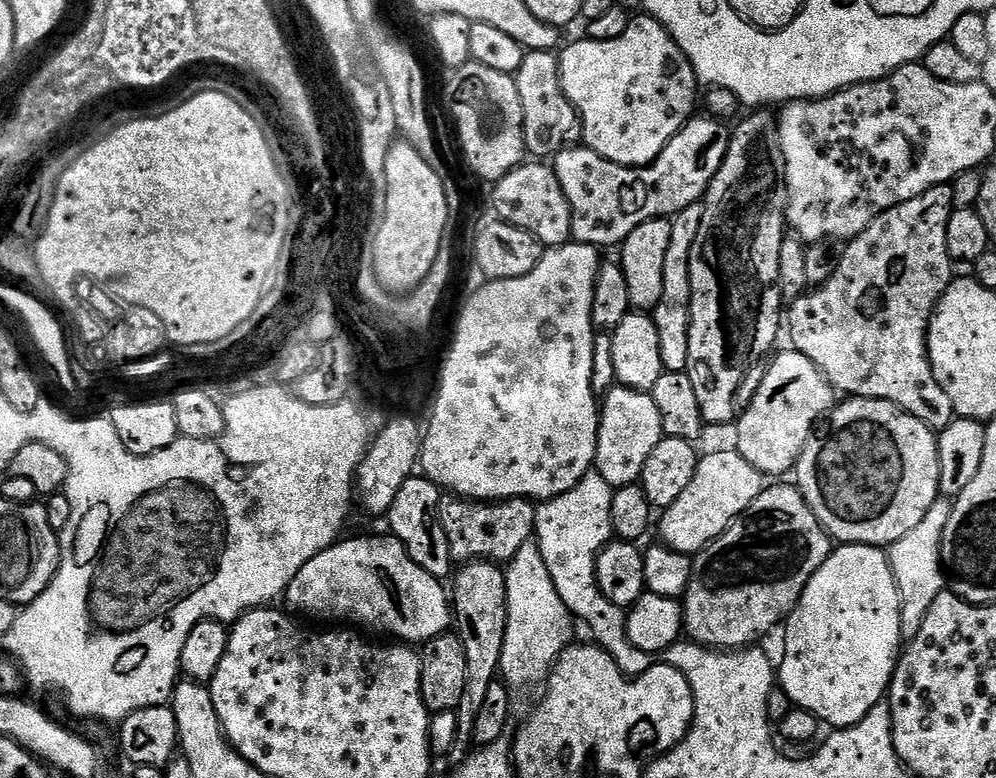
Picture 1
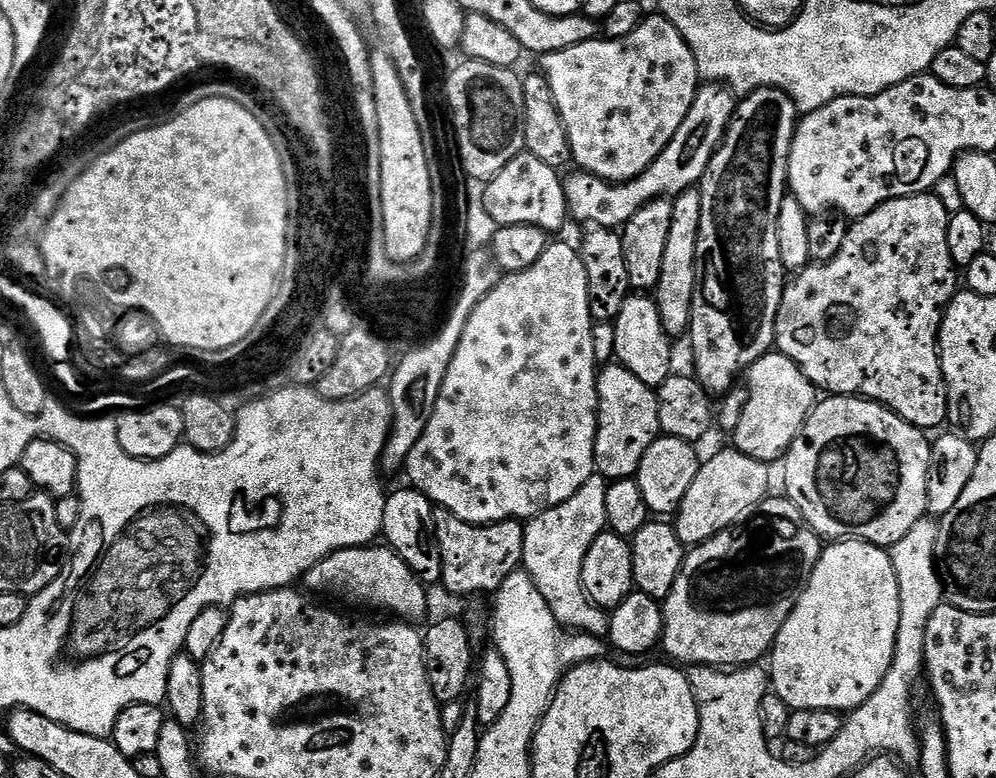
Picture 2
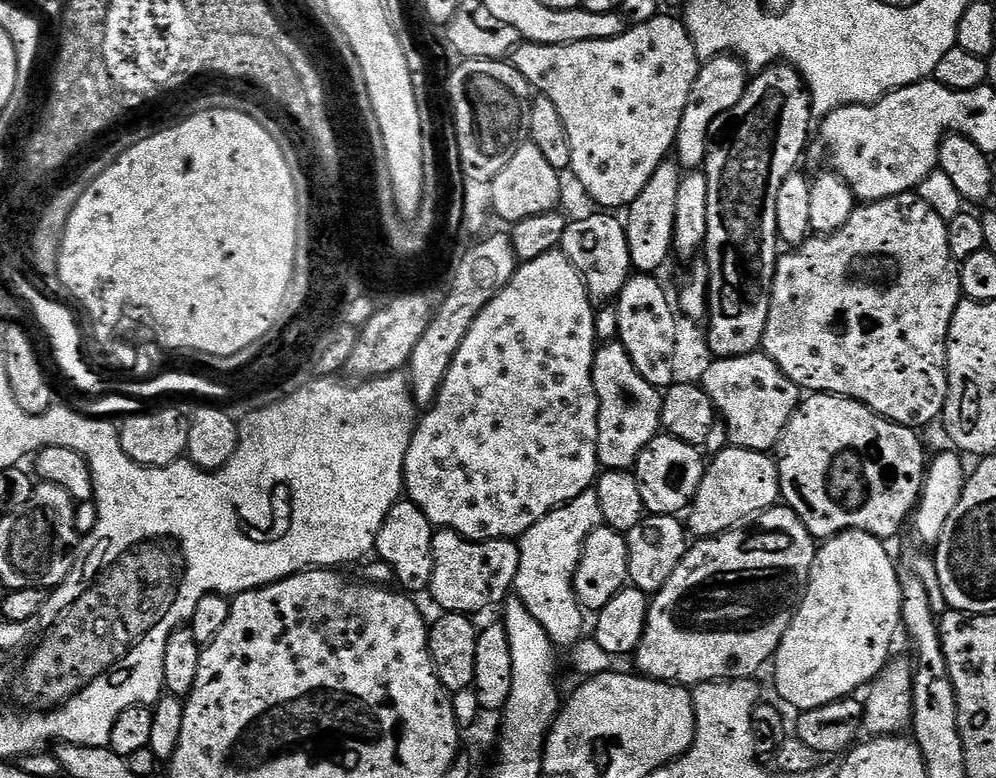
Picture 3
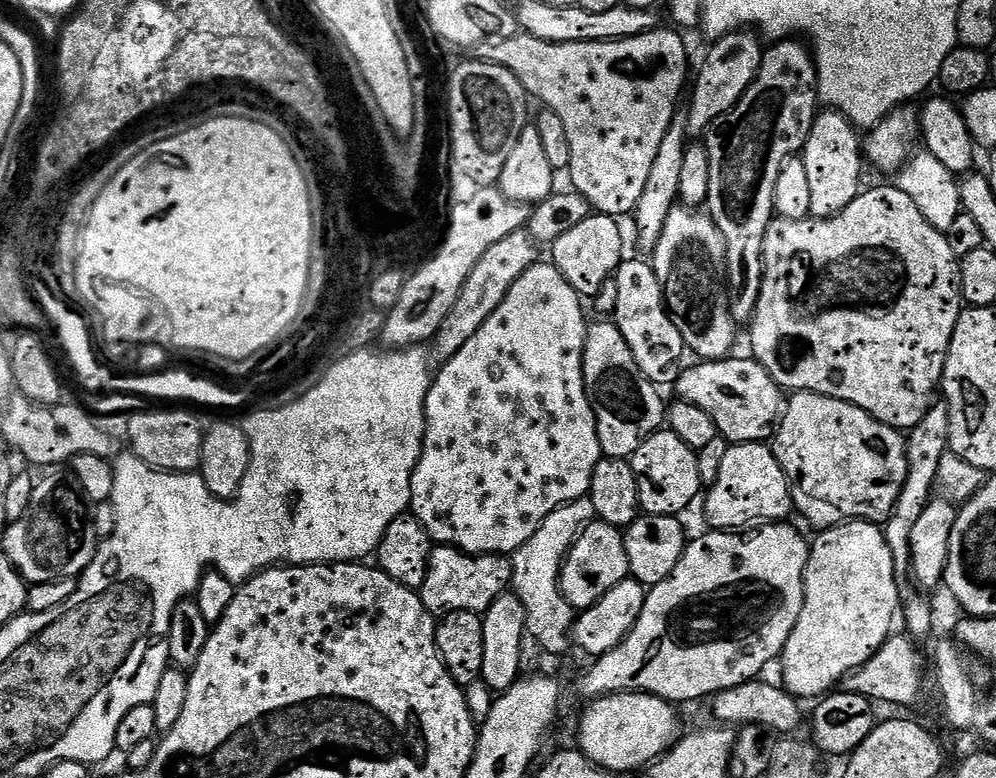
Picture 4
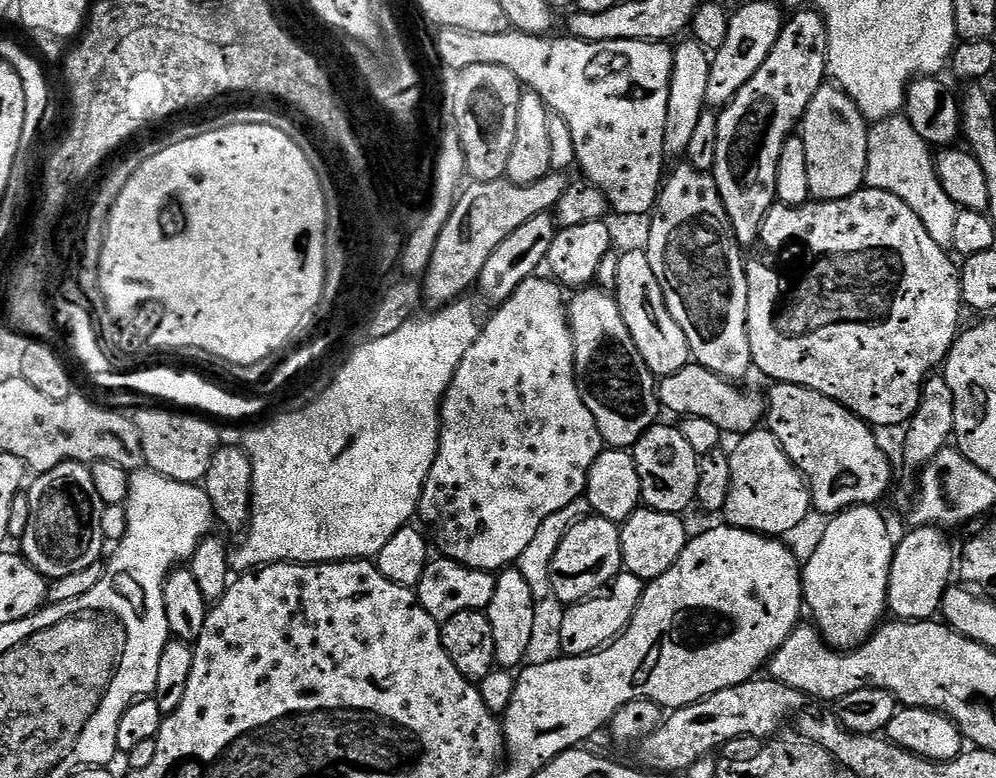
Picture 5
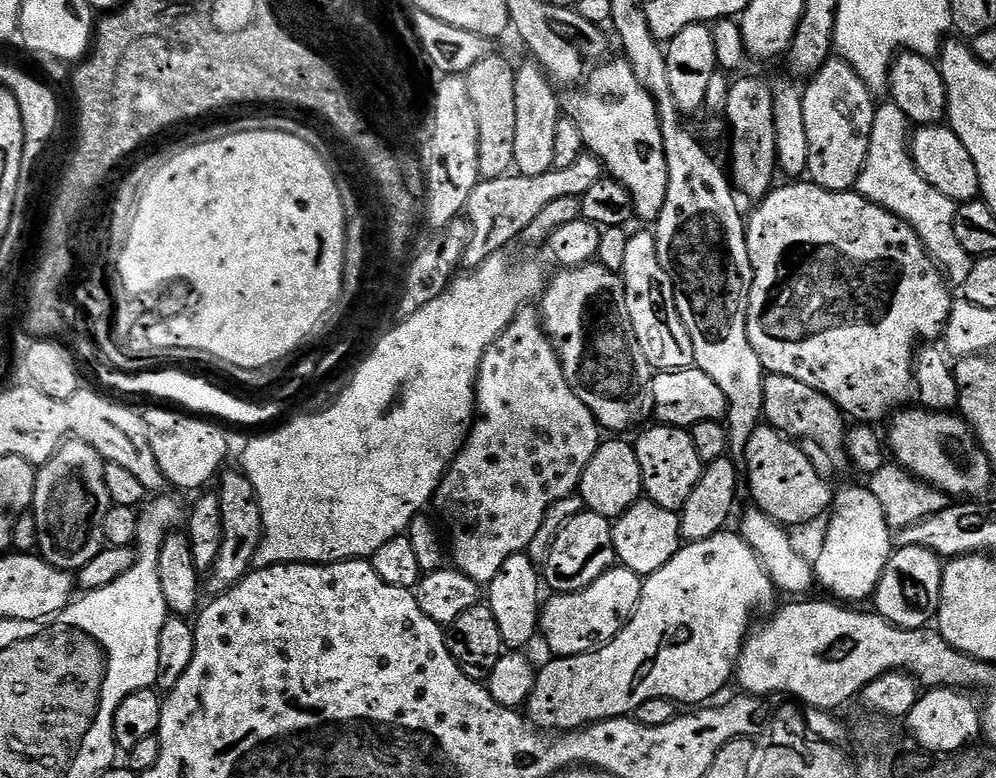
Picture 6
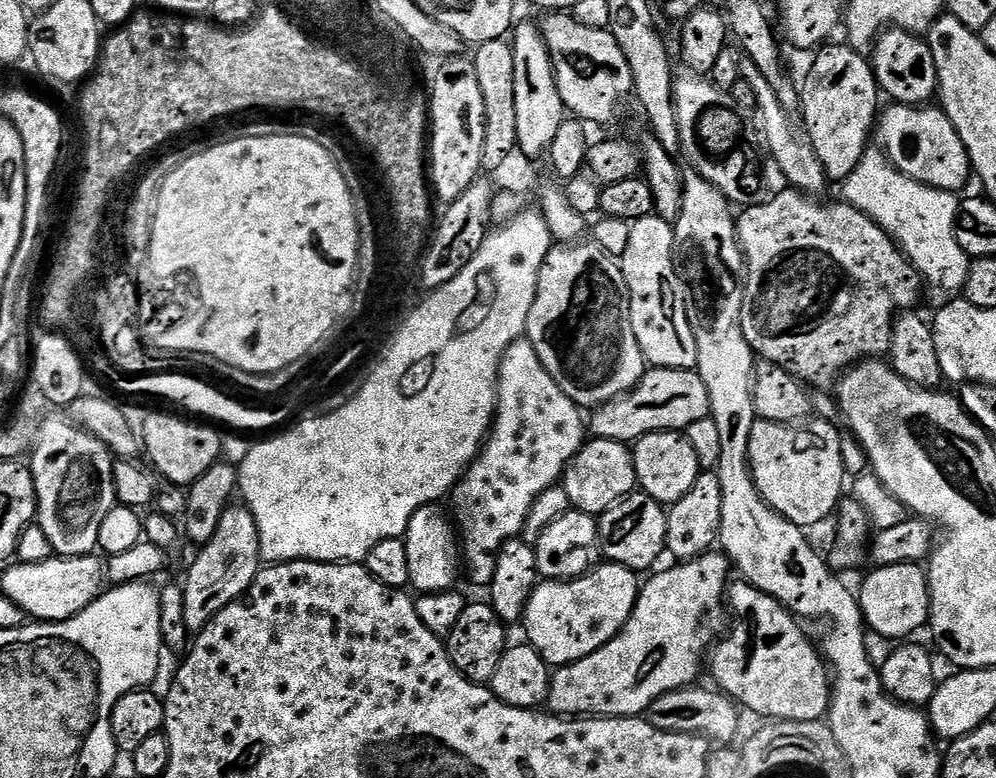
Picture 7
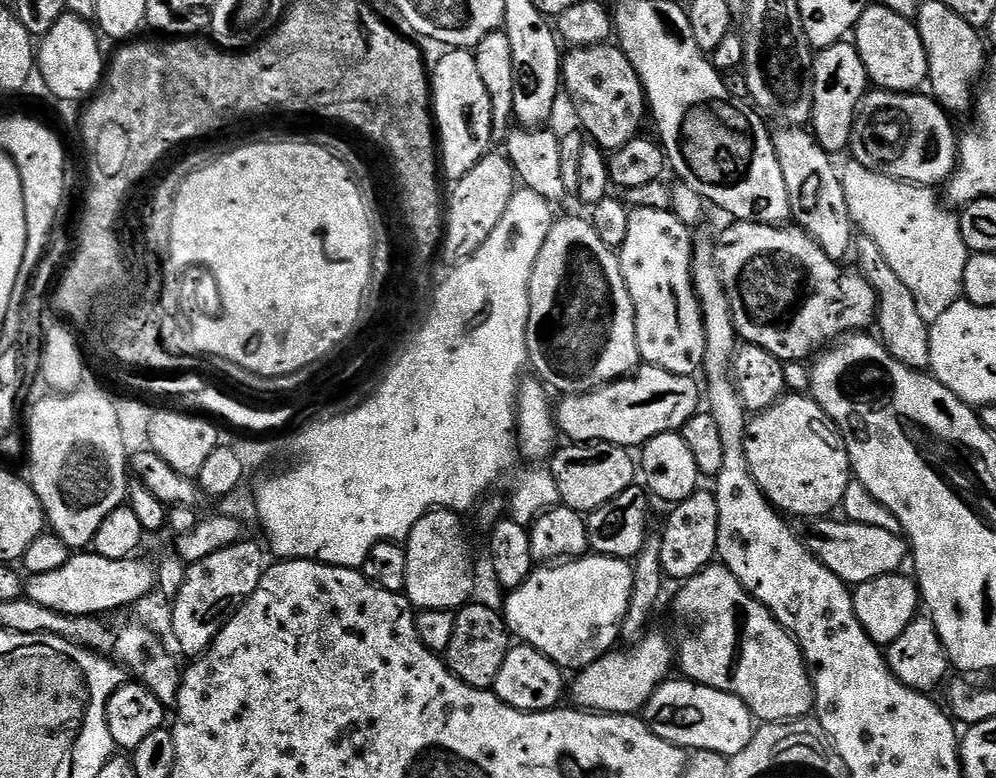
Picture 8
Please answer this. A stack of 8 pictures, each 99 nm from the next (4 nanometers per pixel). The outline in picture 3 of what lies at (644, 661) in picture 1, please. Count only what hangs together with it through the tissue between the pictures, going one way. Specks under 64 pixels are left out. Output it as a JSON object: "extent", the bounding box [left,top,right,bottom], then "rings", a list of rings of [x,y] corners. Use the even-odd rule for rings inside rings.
{"extent":[514,490,603,650],"rings":[[[589,490],[578,494],[578,498],[534,522],[534,526],[530,526],[530,530],[526,530],[524,535],[519,537],[520,557],[514,596],[520,599],[517,601],[522,607],[530,610],[534,618],[538,618],[542,630],[546,630],[557,649],[564,650],[571,644],[579,645],[585,635],[583,632],[586,612],[580,607],[580,599],[576,597],[574,578],[586,538],[590,538],[593,530],[603,524],[598,494],[594,490]]]}

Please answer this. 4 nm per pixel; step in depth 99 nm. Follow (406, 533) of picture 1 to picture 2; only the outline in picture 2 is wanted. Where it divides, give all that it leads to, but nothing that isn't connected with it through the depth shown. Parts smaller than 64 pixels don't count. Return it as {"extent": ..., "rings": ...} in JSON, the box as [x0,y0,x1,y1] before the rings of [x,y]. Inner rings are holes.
{"extent":[382,486,444,586],"rings":[[[411,486],[400,488],[396,493],[391,493],[386,502],[384,511],[384,531],[382,533],[387,547],[392,548],[410,566],[410,570],[425,585],[432,586],[440,580],[444,567],[442,566],[442,554],[436,537],[436,513],[432,500],[426,498],[419,490]]]}

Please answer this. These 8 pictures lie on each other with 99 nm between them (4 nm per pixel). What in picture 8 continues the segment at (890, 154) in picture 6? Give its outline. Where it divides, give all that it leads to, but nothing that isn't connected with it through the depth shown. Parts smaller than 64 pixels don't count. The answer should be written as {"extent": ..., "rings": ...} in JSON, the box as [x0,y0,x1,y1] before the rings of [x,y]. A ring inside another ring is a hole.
{"extent":[840,162,970,326],"rings":[[[848,162],[848,165],[842,168],[840,181],[846,194],[846,206],[850,210],[853,225],[863,235],[870,237],[878,245],[878,250],[882,250],[894,274],[898,274],[898,278],[902,278],[910,294],[914,294],[918,314],[922,314],[924,321],[931,326],[935,320],[942,318],[942,314],[946,314],[946,310],[950,310],[950,306],[957,304],[964,294],[964,275],[970,253],[966,242],[962,242],[959,215],[946,206],[941,197],[941,201],[936,197],[935,187],[895,180],[855,162]]]}

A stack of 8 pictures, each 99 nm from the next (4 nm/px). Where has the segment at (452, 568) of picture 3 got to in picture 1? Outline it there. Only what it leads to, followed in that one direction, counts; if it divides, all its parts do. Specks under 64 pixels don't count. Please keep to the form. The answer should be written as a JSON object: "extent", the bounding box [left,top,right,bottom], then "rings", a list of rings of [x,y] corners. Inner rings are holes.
{"extent":[438,498,537,566],"rings":[[[444,498],[441,499],[438,515],[453,561],[487,560],[497,566],[504,566],[514,558],[514,554],[518,554],[518,550],[522,550],[524,544],[533,539],[536,509],[537,505],[530,500],[473,502]]]}

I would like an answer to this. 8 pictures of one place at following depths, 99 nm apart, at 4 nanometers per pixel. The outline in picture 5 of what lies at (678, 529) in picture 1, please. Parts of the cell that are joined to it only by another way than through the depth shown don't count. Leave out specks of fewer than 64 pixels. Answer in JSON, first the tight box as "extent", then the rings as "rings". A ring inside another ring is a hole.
{"extent":[722,430,813,538],"rings":[[[767,430],[745,432],[739,437],[736,449],[730,452],[730,488],[726,498],[722,516],[734,528],[747,532],[759,532],[762,536],[784,538],[788,530],[802,521],[808,512],[813,511],[812,491],[808,489],[808,481],[804,473],[798,471],[790,462],[790,458],[782,450],[782,446]]]}

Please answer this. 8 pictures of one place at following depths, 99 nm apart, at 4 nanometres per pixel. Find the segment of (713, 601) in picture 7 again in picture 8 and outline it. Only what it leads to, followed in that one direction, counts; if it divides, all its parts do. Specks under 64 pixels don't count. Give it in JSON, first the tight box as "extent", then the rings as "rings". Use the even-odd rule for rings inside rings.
{"extent":[570,635,674,714],"rings":[[[645,635],[643,640],[637,640],[625,652],[615,652],[609,650],[601,654],[597,660],[585,663],[584,667],[579,669],[576,681],[570,684],[570,700],[577,709],[590,712],[602,712],[605,714],[636,714],[647,704],[648,699],[655,694],[656,689],[669,679],[671,668],[674,668],[674,649],[670,643],[669,637]]]}

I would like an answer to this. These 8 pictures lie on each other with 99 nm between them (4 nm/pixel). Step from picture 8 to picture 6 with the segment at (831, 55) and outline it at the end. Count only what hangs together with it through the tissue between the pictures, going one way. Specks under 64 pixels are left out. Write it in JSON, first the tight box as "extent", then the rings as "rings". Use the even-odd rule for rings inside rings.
{"extent":[802,58,878,192],"rings":[[[839,58],[827,60],[807,84],[802,102],[806,138],[810,141],[807,179],[822,190],[851,192],[860,183],[862,166],[870,150],[870,130],[878,107],[877,101],[872,101],[874,93],[858,78],[856,71]]]}

